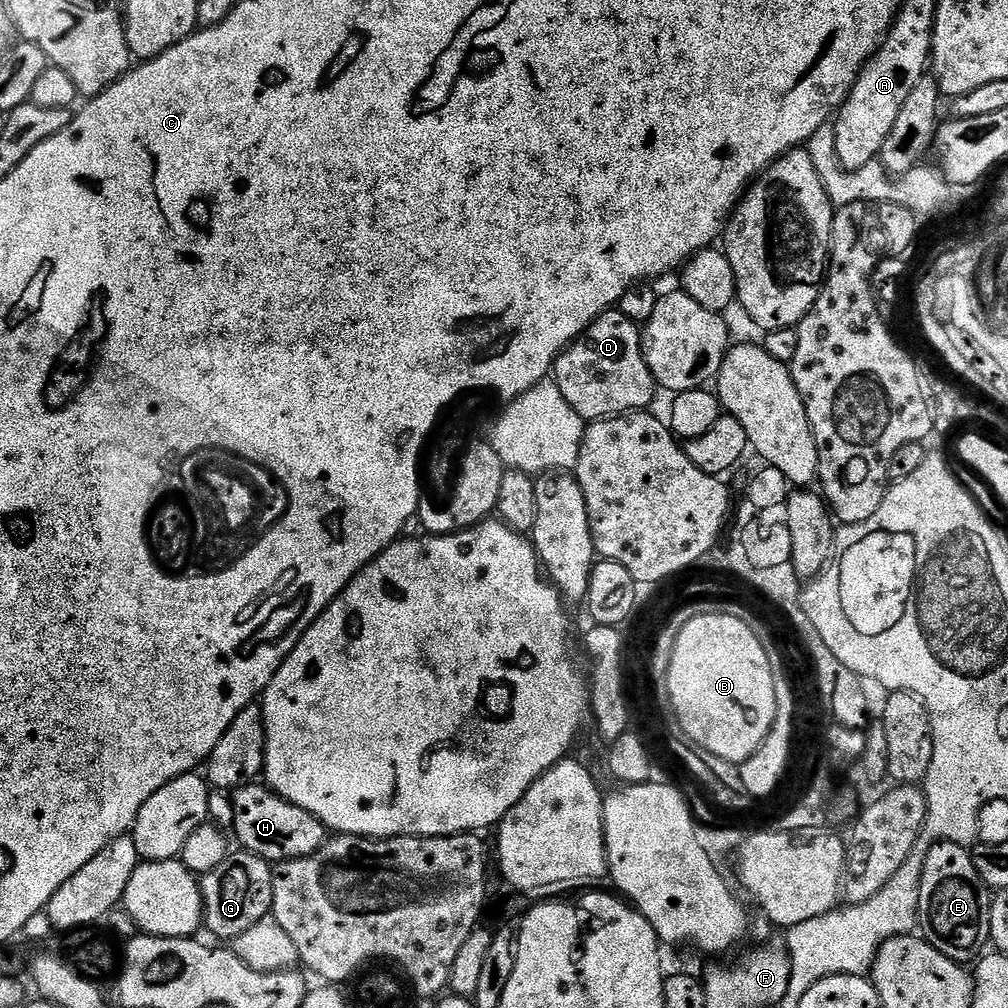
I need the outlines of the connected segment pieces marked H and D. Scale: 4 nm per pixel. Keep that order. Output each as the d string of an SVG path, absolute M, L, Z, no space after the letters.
M249 782L241 784L239 788L231 793L232 806L234 808L234 822L231 831L236 832L236 840L241 849L252 852L269 862L279 862L281 860L293 860L314 854L324 845L326 839L326 829L324 823L314 814L294 806L289 800L282 799L277 792L272 791L264 782Z
M609 310L560 353L554 365L556 385L562 390L562 398L574 406L584 421L638 412L647 409L655 398L658 385L642 354L641 331L637 321L626 318L626 314L618 310Z

